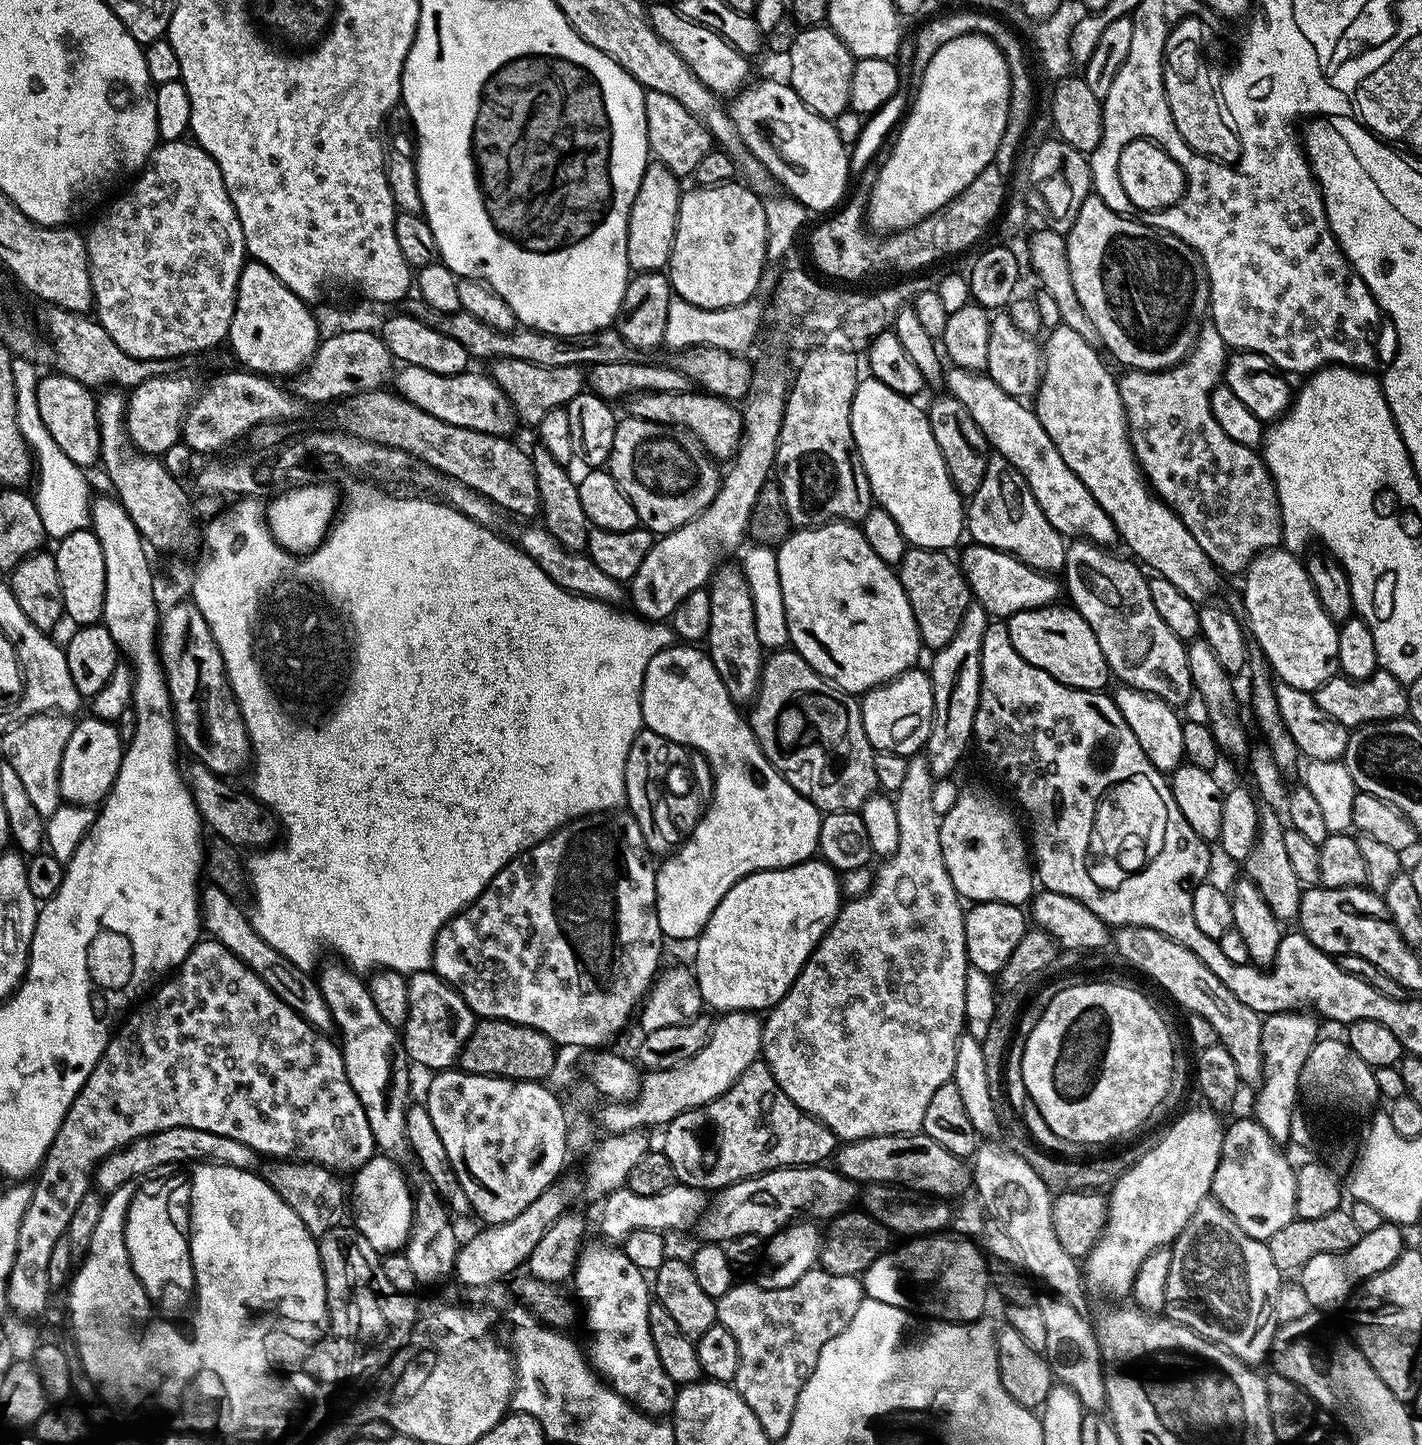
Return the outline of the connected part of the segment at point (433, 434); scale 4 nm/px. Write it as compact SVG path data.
M386 388L348 396L335 408L335 425L348 435L406 450L438 471L478 490L503 511L534 517L539 513L540 495L532 457L525 449L523 451L512 443L514 441L511 439L470 430L468 427L450 426Z

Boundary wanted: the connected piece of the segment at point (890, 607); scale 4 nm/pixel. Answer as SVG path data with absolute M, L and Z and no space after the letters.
M834 520L831 524L820 524L816 528L797 528L792 530L787 538L775 549L778 562L778 578L782 582L782 602L786 610L786 626L788 627L788 644L812 669L823 676L825 680L849 694L863 694L880 684L890 682L895 676L901 676L908 669L917 667L916 660L922 653L920 631L914 618L914 610L910 610L910 602L900 585L899 575L874 550L870 550L870 542L866 542L863 531L855 523L847 520Z

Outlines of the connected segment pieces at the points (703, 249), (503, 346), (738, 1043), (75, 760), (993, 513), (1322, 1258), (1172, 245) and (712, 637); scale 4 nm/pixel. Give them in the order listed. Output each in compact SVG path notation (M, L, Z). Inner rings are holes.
M744 182L719 184L709 188L692 186L689 192L687 189L681 195L674 246L666 269L673 293L679 299L699 308L729 308L735 304L744 304L751 296L757 295L767 258L764 203L765 201Z
M410 296L401 301L400 310L403 315L414 317L418 322L426 322L438 334L446 334L446 338L454 338L460 343L462 350L468 352L473 361L501 360L502 358L518 358L522 362L534 362L538 366L606 366L610 362L635 361L637 349L620 336L619 327L603 328L590 334L577 336L559 336L549 332L537 332L535 328L517 327L514 332L496 332L486 322L474 318L469 312L440 313L427 304L419 296Z
M752 1010L725 1012L719 1019L713 1023L712 1033L698 1054L673 1068L645 1071L640 1082L640 1095L635 1100L605 1103L600 1112L599 1127L604 1127L604 1132L611 1134L644 1130L648 1128L647 1124L666 1126L678 1118L678 1114L706 1106L714 1102L714 1098L726 1094L726 1090L730 1090L730 1086L734 1086L738 1077L761 1055L764 1026L761 1017Z
M89 715L75 725L70 734L70 742L66 742L66 750L62 754L62 766L60 767L60 798L61 801L70 804L82 804L85 806L99 805L114 786L118 778L120 763L124 757L126 744L121 740L121 729L111 720L100 720L96 716Z
M989 455L986 478L966 504L966 532L977 544L1017 556L1023 564L1045 574L1060 574L1066 562L1066 540L1042 514L1042 506L1026 486L1022 474L1006 458Z
M1381 1222L1378 1230L1361 1236L1358 1243L1342 1254L1314 1254L1314 1258L1310 1258L1298 1269L1298 1283L1302 1290L1306 1290L1306 1298L1310 1298L1313 1309L1328 1314L1331 1308L1336 1308L1339 1304L1347 1305L1364 1281L1386 1270L1386 1266L1390 1266L1400 1256L1400 1232L1397 1225Z
M1089 194L1082 202L1078 214L1074 218L1072 227L1066 233L1066 258L1070 264L1070 278L1074 284L1074 294L1078 294L1078 302L1082 302L1082 310L1086 310L1086 318L1094 324L1094 330L1100 335L1100 344L1108 347L1107 355L1117 360L1128 370L1141 372L1161 372L1164 368L1173 368L1192 351L1192 345L1196 343L1196 333L1200 331L1200 325L1205 319L1204 312L1208 308L1208 275L1204 269L1204 263L1199 254L1187 245L1182 239L1169 232L1163 232L1161 228L1151 228L1150 225L1140 220L1132 220L1128 216L1119 216L1101 196Z
M717 567L708 588L710 594L710 630L706 641L706 651L708 657L714 662L714 670L718 670L718 678L722 678L722 686L726 686L726 695L737 706L748 706L755 700L756 692L760 688L760 671L764 669L766 652L758 642L758 630L754 630L754 600L743 571L739 567L724 567Z

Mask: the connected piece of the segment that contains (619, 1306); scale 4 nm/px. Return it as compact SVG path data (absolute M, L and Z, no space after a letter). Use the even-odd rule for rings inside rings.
M608 1242L599 1243L585 1243L581 1247L574 1273L574 1296L582 1305L582 1320L588 1323L589 1328L586 1359L597 1377L603 1378L609 1388L632 1401L649 1416L663 1417L671 1413L678 1385L662 1368L650 1332L650 1310L654 1296L650 1291L649 1277L641 1268L634 1266L630 1258L626 1258L623 1247Z

